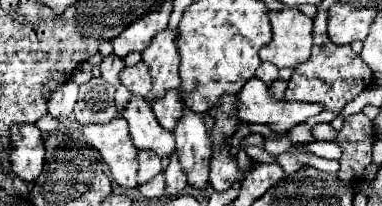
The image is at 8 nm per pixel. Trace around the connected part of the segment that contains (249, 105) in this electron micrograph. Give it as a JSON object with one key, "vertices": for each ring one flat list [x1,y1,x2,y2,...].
{"vertices":[[249,78,237,98,237,120,245,124,267,124,273,132,285,132,295,124,305,122,307,118,319,114,323,106,305,104,305,102,287,102,269,98,269,88,259,78]]}

